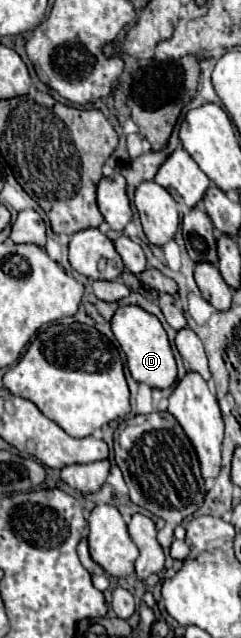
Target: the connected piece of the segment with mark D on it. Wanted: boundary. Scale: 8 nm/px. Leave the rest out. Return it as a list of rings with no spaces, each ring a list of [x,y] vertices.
[[[124,305],[112,317],[112,331],[114,331],[122,351],[126,353],[128,369],[130,369],[130,375],[134,377],[134,381],[146,383],[152,389],[168,389],[176,383],[178,369],[176,369],[174,355],[172,355],[172,347],[170,347],[170,341],[168,341],[168,335],[164,331],[162,323],[154,315],[146,313],[144,309],[136,307],[136,305]]]

